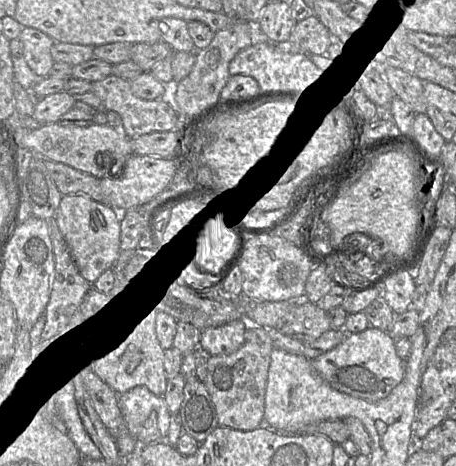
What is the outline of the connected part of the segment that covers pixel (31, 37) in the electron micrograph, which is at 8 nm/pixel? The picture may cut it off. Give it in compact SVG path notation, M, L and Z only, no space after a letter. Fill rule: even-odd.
M22 28L17 38L23 47L23 58L38 78L48 77L54 61L51 48L54 40L35 28Z

